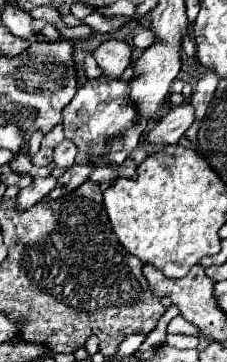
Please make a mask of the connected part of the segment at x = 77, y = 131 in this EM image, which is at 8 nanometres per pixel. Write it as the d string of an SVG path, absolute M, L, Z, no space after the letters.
M101 75L81 85L75 97L71 99L71 103L65 107L63 133L65 133L65 139L73 141L81 151L87 151L93 155L105 155L107 141L117 135L123 135L137 121L139 121L139 113L137 109L133 109L133 103L129 97L129 85L119 79L109 79L107 75Z

